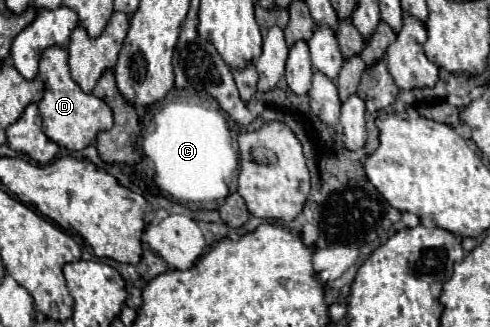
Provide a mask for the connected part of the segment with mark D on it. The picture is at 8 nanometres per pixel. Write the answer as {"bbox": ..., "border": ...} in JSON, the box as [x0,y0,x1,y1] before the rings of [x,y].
{"bbox":[39,45,113,151],"border":[[[51,45],[43,51],[41,61],[39,61],[39,77],[45,83],[45,95],[39,101],[39,111],[43,117],[45,135],[51,141],[71,151],[79,151],[95,139],[97,131],[111,129],[113,125],[111,107],[105,101],[99,101],[99,97],[91,93],[83,93],[79,85],[75,85],[71,71],[69,71],[69,53],[65,47]]]}

